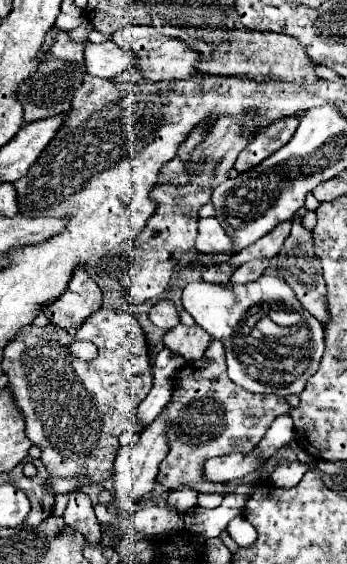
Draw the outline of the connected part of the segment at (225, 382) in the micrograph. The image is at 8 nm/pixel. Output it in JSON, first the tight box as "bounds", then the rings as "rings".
{"bounds":[158,340,290,494],"rings":[[[212,340],[208,350],[200,360],[194,360],[192,364],[192,374],[190,374],[190,362],[186,362],[178,374],[172,380],[172,396],[170,402],[164,408],[164,414],[170,418],[170,430],[168,430],[168,456],[160,462],[160,472],[158,472],[158,482],[166,490],[180,488],[180,484],[188,484],[190,488],[206,494],[228,494],[228,484],[212,484],[210,480],[204,480],[200,474],[200,466],[204,468],[204,460],[212,456],[222,456],[230,452],[246,452],[258,446],[258,442],[264,438],[266,430],[270,424],[290,412],[290,404],[284,398],[278,398],[276,394],[252,394],[240,386],[236,386],[228,374],[226,374],[226,360],[224,360],[224,346],[218,340]]]}

